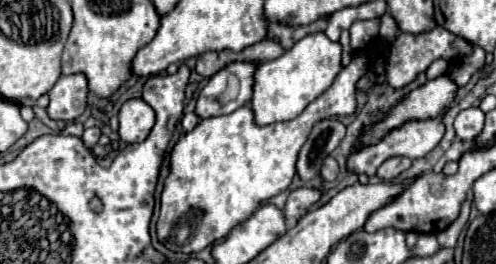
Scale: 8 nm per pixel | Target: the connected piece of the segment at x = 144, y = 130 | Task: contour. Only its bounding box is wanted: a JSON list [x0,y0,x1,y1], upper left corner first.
[118,99,154,143]

